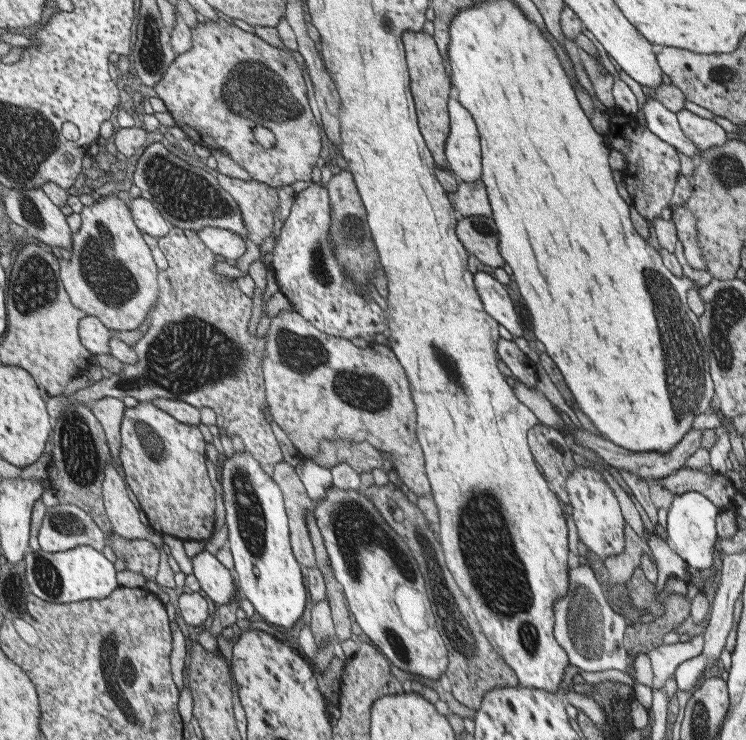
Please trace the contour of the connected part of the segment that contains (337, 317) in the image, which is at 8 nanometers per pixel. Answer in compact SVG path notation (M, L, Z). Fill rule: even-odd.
M312 181L298 186L289 215L280 229L279 239L275 240L269 269L275 275L278 290L287 297L293 310L319 332L372 342L375 334L385 333L388 328L384 312L373 300L355 296L351 279L341 273L343 267L327 241L331 224L328 191Z

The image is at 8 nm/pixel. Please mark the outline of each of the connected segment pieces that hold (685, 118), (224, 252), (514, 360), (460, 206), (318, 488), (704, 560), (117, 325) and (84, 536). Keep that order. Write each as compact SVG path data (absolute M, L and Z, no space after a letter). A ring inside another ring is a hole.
M687 110L675 113L682 133L696 144L699 150L723 144L727 140L725 132L713 120L701 118Z
M205 227L203 230L198 231L198 234L213 254L222 256L225 259L236 261L245 253L245 244L237 233L222 228Z
M500 338L497 342L497 354L500 354L501 362L506 364L506 367L512 372L512 380L522 382L529 388L535 388L535 372L534 368L529 366L527 356L513 344L511 340Z
M481 180L475 182L459 181L455 192L449 193L452 205L462 217L490 216L490 204L486 188Z
M300 458L294 469L306 495L313 502L322 499L326 494L326 490L332 486L329 469L313 464L309 459Z
M688 491L681 495L674 495L671 506L667 508L665 531L667 540L675 554L679 555L687 564L696 569L711 567L711 553L714 551L716 539L715 518L720 510L699 492Z
M115 191L111 196L107 195L91 206L84 206L81 219L80 229L73 234L72 255L62 269L61 280L65 284L65 290L69 291L72 301L81 310L89 316L99 317L110 329L137 330L149 318L158 303L161 270L153 258L149 243L145 240L146 234L135 222L129 198Z
M57 503L47 507L39 540L45 552L65 552L81 545L93 545L101 551L107 543L107 534L74 504Z

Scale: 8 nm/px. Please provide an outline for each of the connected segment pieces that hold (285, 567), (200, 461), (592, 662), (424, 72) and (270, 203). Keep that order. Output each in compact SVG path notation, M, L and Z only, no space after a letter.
M235 451L221 466L222 500L225 507L229 550L236 572L239 595L247 598L254 611L269 625L293 628L305 608L305 588L299 564L293 560L283 495L271 476L249 451Z
M139 402L126 410L122 424L123 442L120 459L121 469L131 492L137 496L142 510L148 517L154 532L160 536L173 535L177 538L204 541L213 530L213 508L215 490L207 478L205 470L205 438L197 425L179 422L168 411L161 410L155 402Z
M573 566L569 569L569 592L553 606L554 625L552 633L557 644L567 652L569 664L585 672L620 670L626 673L632 664L622 645L622 634L627 624L623 615L616 613L602 594L604 586L599 585L595 574L587 566Z
M409 31L409 34L405 34L405 54L409 54L409 78L413 78L413 102L415 102L415 112L417 112L418 129L425 138L426 147L429 148L435 164L439 168L448 169L444 142L449 132L449 118L447 118L449 78L443 70L435 44L435 40L425 32Z
M217 173L217 182L219 182L219 186L233 198L239 207L240 214L243 216L243 223L248 231L246 234L247 238L257 246L265 238L269 238L271 230L273 230L273 212L279 206L277 189L251 178L244 181L238 178L229 178L219 173Z

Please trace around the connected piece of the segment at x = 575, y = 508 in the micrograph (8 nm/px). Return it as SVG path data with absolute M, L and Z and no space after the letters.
M576 467L565 479L565 492L571 505L571 517L577 528L579 545L581 548L589 548L587 554L593 554L595 558L605 560L623 550L623 518L619 514L617 500L609 486L603 481L603 477L595 469Z

